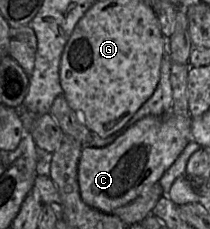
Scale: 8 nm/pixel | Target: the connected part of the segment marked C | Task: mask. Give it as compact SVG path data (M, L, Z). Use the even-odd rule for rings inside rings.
M171 112L164 116L148 115L138 120L114 142L105 147L84 146L78 162L78 184L83 202L103 213L112 213L116 208L137 198L147 187L160 180L164 172L192 140L192 119L191 116L176 116Z

